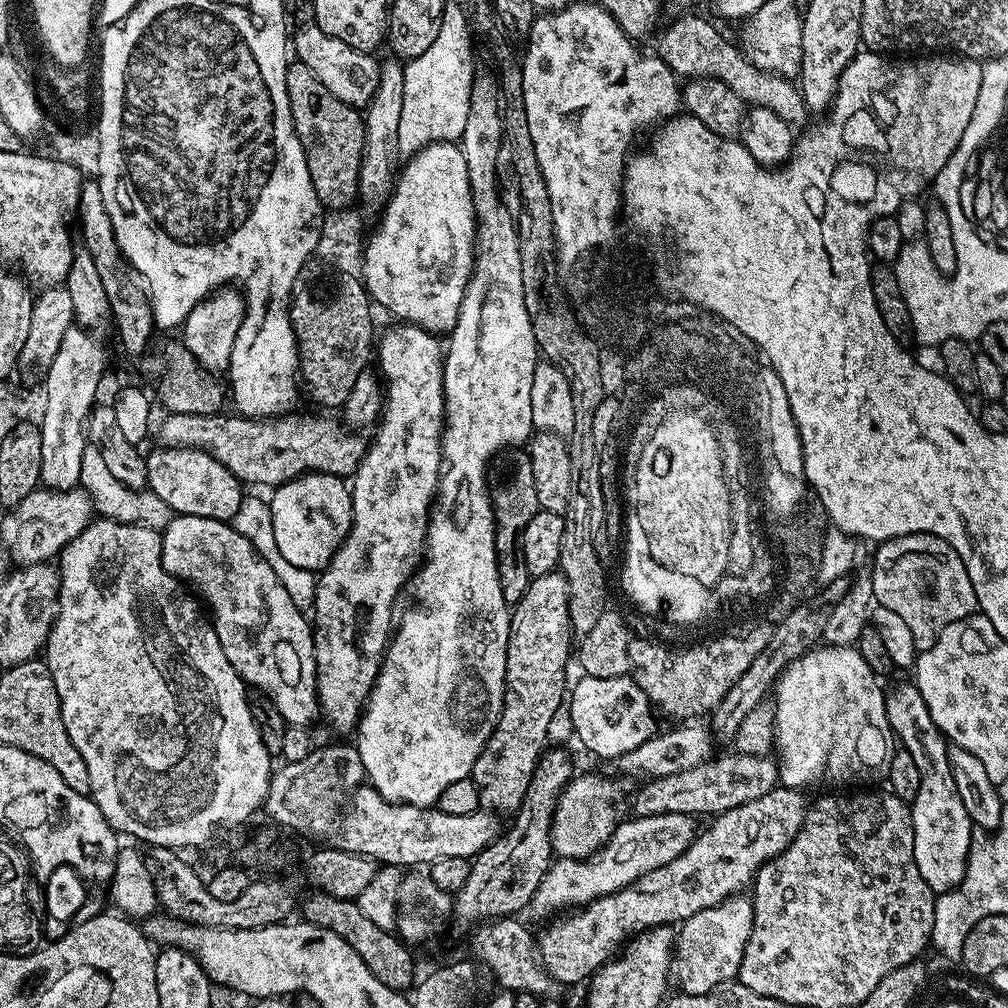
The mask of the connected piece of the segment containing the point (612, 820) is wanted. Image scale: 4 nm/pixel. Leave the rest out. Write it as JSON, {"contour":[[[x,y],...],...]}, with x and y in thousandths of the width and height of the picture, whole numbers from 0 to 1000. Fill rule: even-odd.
{"contour":[[[588,768],[588,770],[568,769],[563,779],[556,785],[552,793],[552,803],[548,808],[548,843],[553,850],[562,853],[582,853],[589,845],[595,844],[603,836],[613,816],[611,802],[607,799],[607,785],[610,773]]]}

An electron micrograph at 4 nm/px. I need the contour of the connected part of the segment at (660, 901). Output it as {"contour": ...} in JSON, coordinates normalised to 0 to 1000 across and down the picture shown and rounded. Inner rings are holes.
{"contour":[[[771,780],[751,795],[740,796],[739,799],[720,804],[711,809],[705,814],[707,817],[699,825],[697,822],[683,842],[673,851],[669,851],[669,855],[653,863],[645,863],[645,867],[635,869],[628,880],[618,881],[615,885],[586,893],[574,903],[552,911],[557,913],[550,914],[534,929],[534,947],[540,955],[540,961],[548,967],[553,977],[575,975],[578,977],[586,973],[593,961],[598,960],[604,952],[608,951],[612,941],[628,927],[644,921],[674,918],[680,913],[688,911],[688,907],[696,903],[704,903],[704,899],[712,899],[717,893],[723,893],[725,889],[737,886],[738,880],[741,877],[743,880],[749,874],[754,861],[763,853],[776,848],[787,831],[793,827],[796,813],[792,806],[790,810],[790,790],[792,790],[791,783]]]}

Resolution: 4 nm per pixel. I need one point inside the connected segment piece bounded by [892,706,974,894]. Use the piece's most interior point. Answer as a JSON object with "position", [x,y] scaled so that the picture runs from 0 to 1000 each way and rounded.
{"position":[936,822]}

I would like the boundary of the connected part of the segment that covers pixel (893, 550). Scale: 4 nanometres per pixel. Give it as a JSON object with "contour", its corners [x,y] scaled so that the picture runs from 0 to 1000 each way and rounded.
{"contour":[[[912,528],[878,536],[870,544],[873,545],[869,548],[869,557],[863,562],[868,598],[887,605],[887,609],[903,621],[910,645],[925,643],[938,621],[969,606],[966,581],[949,541],[922,528]]]}

